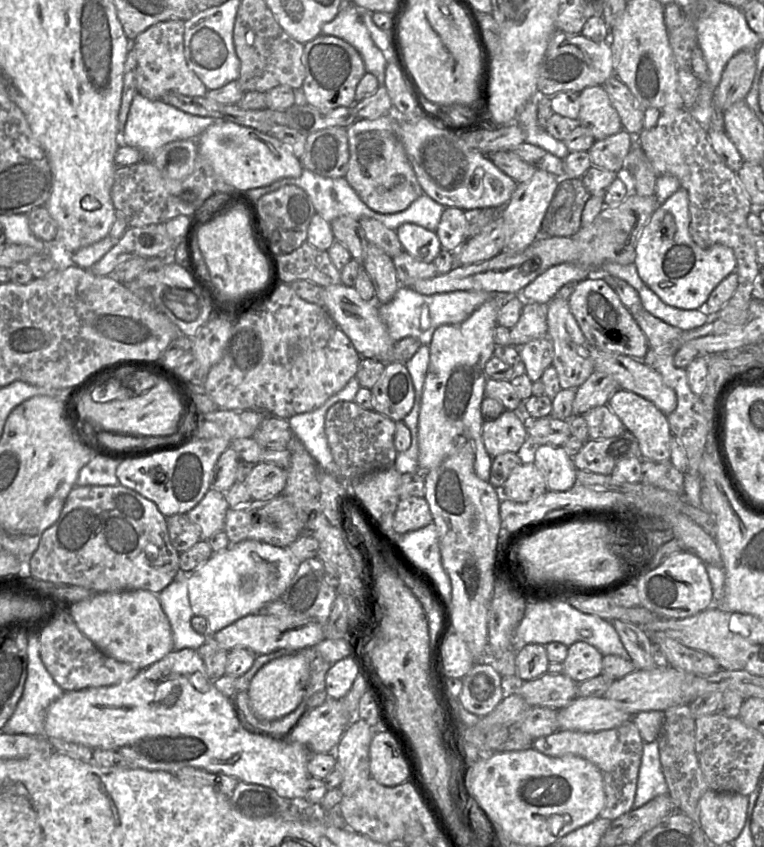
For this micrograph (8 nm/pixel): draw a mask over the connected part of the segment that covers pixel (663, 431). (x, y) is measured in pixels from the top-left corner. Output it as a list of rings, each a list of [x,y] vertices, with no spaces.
[[[624,389],[616,390],[609,398],[607,405],[620,419],[622,424],[637,439],[639,455],[643,460],[664,462],[670,460],[671,430],[667,415],[662,413],[651,401]]]

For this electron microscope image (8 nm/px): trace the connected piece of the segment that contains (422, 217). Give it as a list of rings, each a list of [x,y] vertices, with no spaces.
[[[423,193],[407,209],[394,214],[374,213],[362,214],[365,218],[372,218],[381,222],[389,229],[397,230],[404,223],[413,223],[427,230],[435,231],[446,207]]]

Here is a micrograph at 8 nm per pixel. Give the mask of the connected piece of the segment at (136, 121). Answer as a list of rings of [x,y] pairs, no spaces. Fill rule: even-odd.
[[[136,92],[122,132],[122,144],[138,149],[143,154],[144,160],[153,161],[155,155],[166,144],[177,140],[196,139],[217,121],[225,120],[192,115],[162,100],[149,100]]]

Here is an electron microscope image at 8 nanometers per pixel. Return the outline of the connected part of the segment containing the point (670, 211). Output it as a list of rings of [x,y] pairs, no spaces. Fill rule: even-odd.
[[[679,187],[653,212],[642,228],[635,248],[634,264],[641,280],[667,305],[699,309],[716,286],[736,270],[736,258],[731,248],[713,244],[702,248],[694,242],[689,231],[689,195]]]

